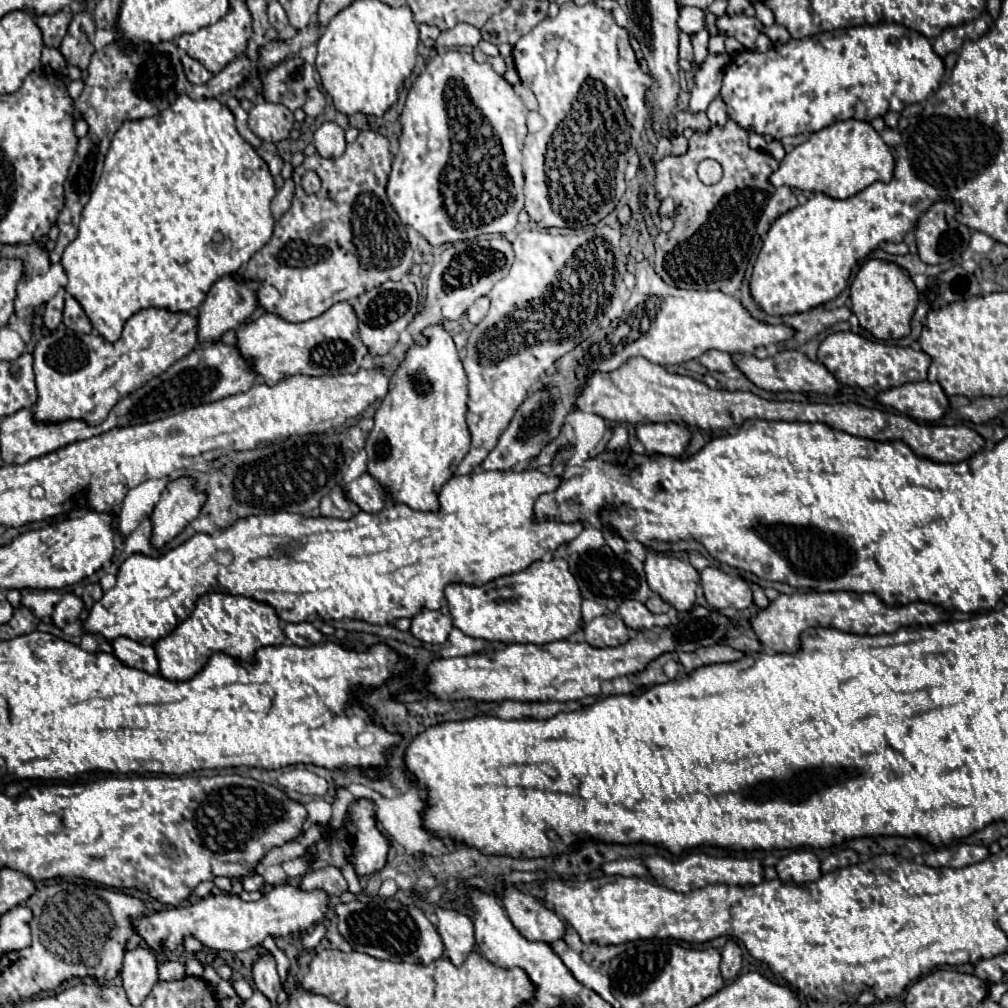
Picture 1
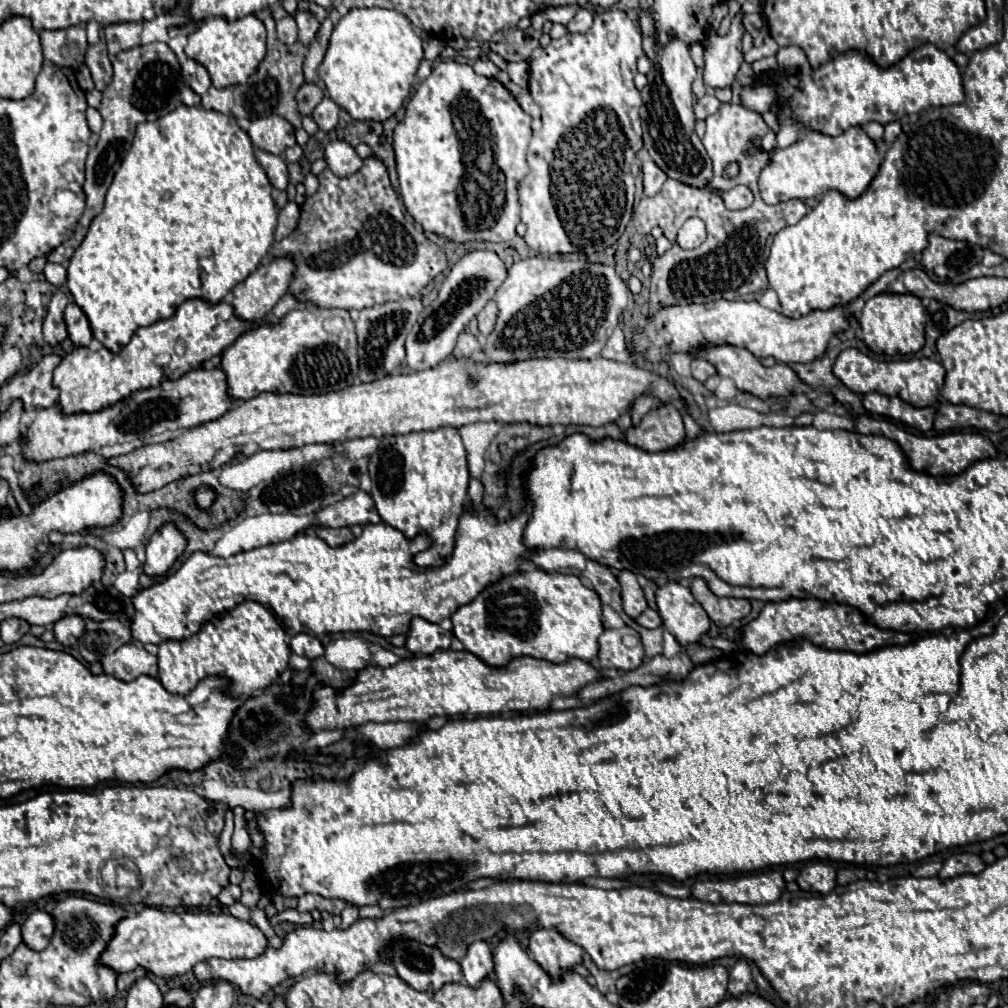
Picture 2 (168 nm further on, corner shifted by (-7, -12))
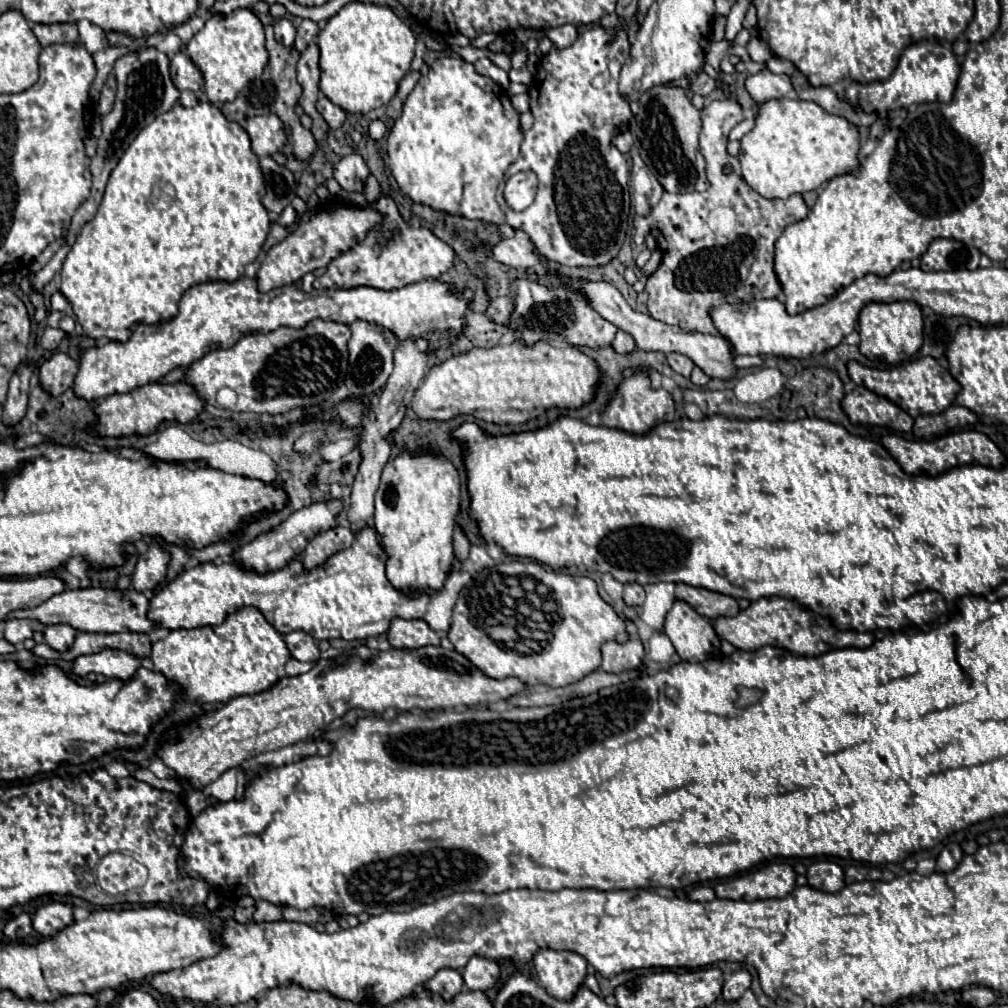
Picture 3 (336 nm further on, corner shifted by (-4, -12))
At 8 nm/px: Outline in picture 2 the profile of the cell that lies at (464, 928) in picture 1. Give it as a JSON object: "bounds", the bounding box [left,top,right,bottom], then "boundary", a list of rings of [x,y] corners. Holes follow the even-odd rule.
{"bounds":[460,940,494,988],"boundary":[[[484,940],[472,942],[466,950],[466,956],[460,960],[460,966],[462,966],[464,982],[468,986],[476,988],[480,984],[480,980],[486,978],[494,970],[492,952],[490,952],[488,942],[484,942]]]}

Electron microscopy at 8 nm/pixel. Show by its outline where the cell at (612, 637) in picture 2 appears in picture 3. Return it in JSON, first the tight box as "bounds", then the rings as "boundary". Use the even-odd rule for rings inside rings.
{"bounds":[601,638,643,672],"boundary":[[[631,638],[625,644],[619,642],[605,642],[603,648],[603,664],[601,670],[605,672],[625,672],[625,670],[635,670],[639,666],[639,662],[643,660],[643,644],[639,638]]]}

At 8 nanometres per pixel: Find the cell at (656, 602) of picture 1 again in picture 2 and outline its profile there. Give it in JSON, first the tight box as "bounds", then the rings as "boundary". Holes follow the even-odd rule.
{"bounds":[636,608,662,628],"boundary":[[[646,608],[646,610],[636,618],[636,622],[638,622],[640,626],[644,626],[644,628],[658,628],[658,626],[662,626],[660,614],[658,614],[656,610],[652,610],[652,608]]]}

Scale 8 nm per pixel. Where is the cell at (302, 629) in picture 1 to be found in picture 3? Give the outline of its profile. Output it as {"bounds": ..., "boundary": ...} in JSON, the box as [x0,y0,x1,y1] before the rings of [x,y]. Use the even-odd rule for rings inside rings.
{"bounds":[285,630,321,662],"boundary":[[[293,630],[293,632],[285,634],[285,644],[287,644],[291,656],[299,662],[315,662],[321,656],[321,652],[317,648],[317,640],[303,630]]]}

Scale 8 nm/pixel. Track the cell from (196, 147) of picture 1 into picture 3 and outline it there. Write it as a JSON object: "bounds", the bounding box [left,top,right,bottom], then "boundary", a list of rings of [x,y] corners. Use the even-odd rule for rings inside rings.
{"bounds":[59,102,271,342],"boundary":[[[211,102],[197,104],[195,108],[183,108],[181,104],[177,104],[169,112],[157,116],[153,120],[153,124],[143,128],[137,134],[137,138],[131,142],[131,146],[125,150],[123,158],[119,160],[119,164],[115,166],[115,170],[109,176],[109,182],[107,182],[107,188],[105,188],[105,194],[103,194],[103,200],[99,204],[97,214],[93,216],[93,220],[89,220],[83,226],[77,242],[73,244],[71,252],[67,254],[67,258],[63,262],[59,290],[71,302],[71,308],[77,314],[77,320],[83,326],[83,332],[89,338],[107,336],[109,340],[125,342],[131,336],[131,332],[137,328],[137,324],[143,324],[143,322],[155,324],[155,322],[175,318],[177,302],[187,288],[201,284],[201,282],[207,282],[207,280],[235,282],[235,280],[243,278],[245,264],[249,264],[257,258],[257,254],[261,252],[261,246],[269,234],[269,226],[271,226],[267,210],[261,204],[261,196],[263,196],[263,174],[259,168],[259,160],[251,150],[249,136],[237,122],[229,122],[219,108],[215,108]]]}

